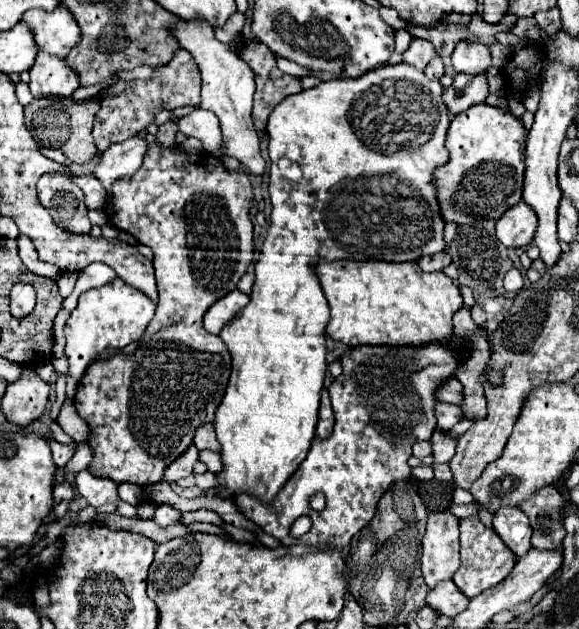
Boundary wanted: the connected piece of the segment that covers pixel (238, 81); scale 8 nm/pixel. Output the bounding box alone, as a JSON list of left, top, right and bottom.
[170,19,264,175]

